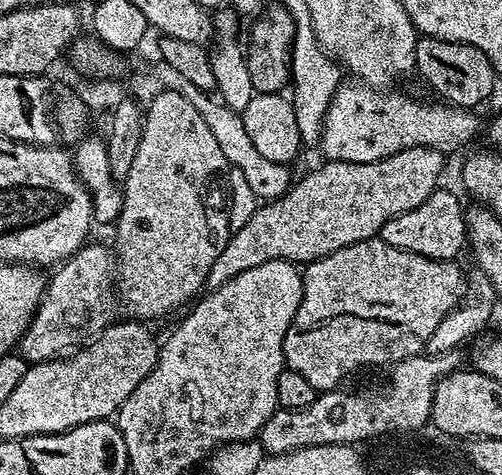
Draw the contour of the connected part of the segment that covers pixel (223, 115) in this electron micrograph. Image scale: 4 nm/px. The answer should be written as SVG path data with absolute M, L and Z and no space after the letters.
M136 57L132 61L132 93L131 100L134 100L139 106L150 105L156 95L166 90L174 90L177 94L183 95L188 103L195 107L196 111L204 118L204 123L211 128L212 135L215 136L216 143L220 146L220 151L231 165L231 168L237 169L242 173L242 177L247 187L262 201L271 201L282 197L292 184L290 177L290 167L287 164L266 161L251 141L247 139L246 131L241 114L236 114L229 107L217 101L217 98L207 90L201 90L193 86L183 74L174 70L173 66L165 62L162 58L155 58L154 61L148 61L142 57Z

